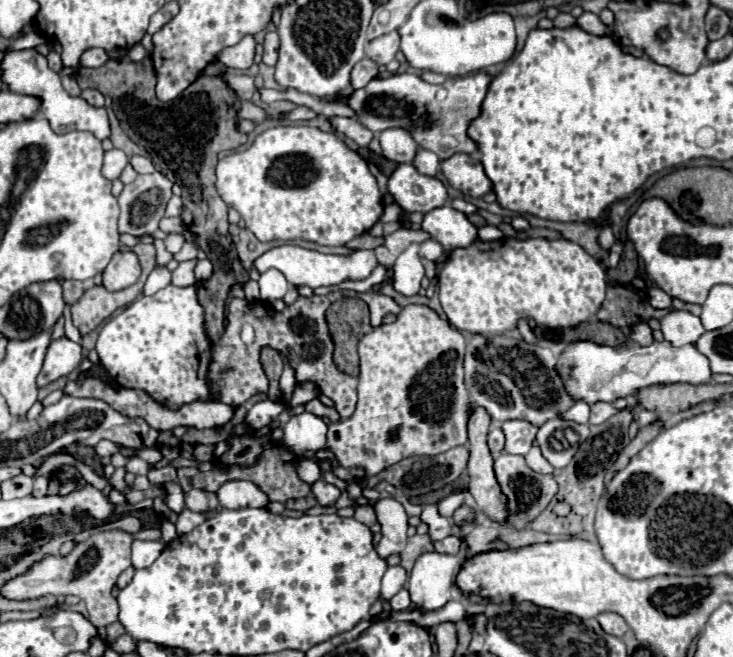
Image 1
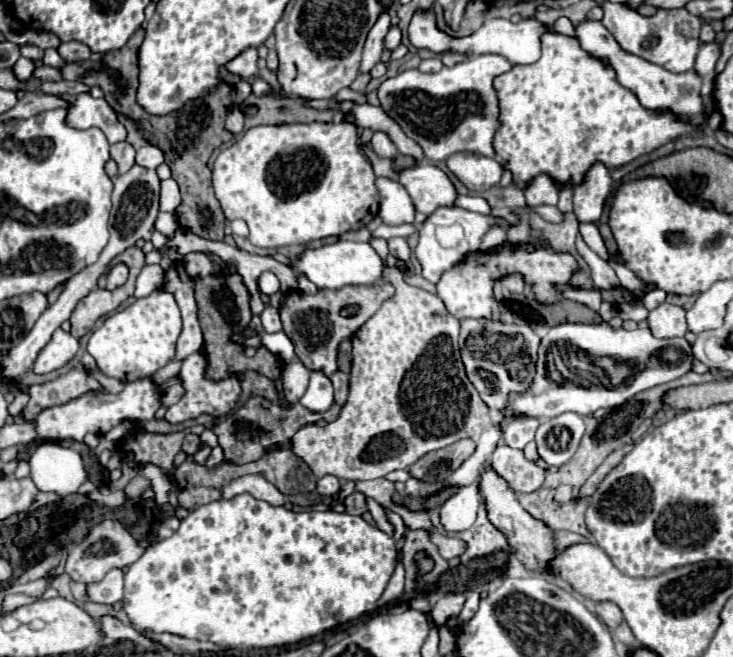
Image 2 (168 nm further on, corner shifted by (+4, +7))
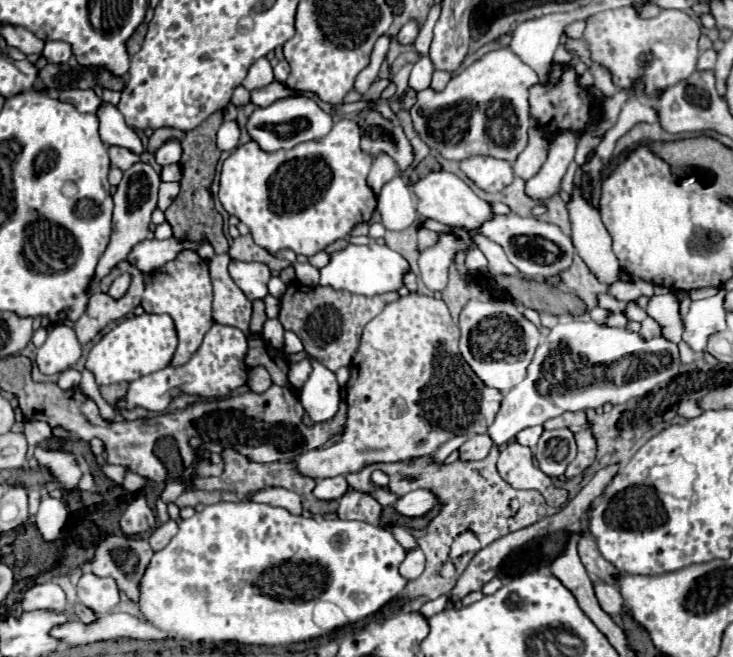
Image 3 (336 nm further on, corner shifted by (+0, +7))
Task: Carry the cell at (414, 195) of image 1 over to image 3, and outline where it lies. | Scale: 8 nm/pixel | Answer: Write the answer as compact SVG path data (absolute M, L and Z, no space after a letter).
M432 171L426 177L420 177L414 183L414 195L418 199L418 213L422 219L436 219L444 225L456 225L456 227L468 227L474 229L482 225L486 219L492 217L490 203L482 201L474 195L474 191L454 173L448 171Z

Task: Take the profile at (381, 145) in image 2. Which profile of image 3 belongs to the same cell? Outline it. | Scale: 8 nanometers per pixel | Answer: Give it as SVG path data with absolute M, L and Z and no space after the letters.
M378 153L374 157L372 171L368 175L368 185L372 187L372 191L376 195L380 193L380 187L396 175L396 169L398 169L398 165L396 165L396 161L392 161L392 157L388 157L388 153Z

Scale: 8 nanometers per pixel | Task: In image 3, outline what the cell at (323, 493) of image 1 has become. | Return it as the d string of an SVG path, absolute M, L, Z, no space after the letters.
M340 475L340 477L330 477L330 479L320 479L312 493L316 499L330 501L330 499L340 499L346 491L348 491L348 483Z

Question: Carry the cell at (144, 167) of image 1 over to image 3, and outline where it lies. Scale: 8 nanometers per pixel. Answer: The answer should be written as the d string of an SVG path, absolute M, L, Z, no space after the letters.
M168 141L164 143L156 153L156 163L160 165L168 165L168 163L178 163L180 161L180 155L182 155L182 149L180 149L180 143L178 141Z

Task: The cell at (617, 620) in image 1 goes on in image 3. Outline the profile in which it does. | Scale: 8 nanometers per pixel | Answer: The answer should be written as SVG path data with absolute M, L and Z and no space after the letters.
M596 583L594 585L594 591L596 591L596 599L600 603L600 607L610 615L610 617L616 617L622 613L624 609L624 599L620 595L620 591L610 585L610 583Z

